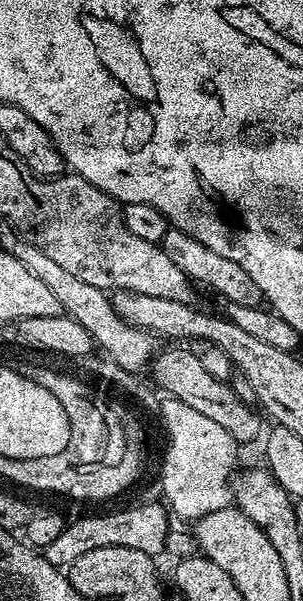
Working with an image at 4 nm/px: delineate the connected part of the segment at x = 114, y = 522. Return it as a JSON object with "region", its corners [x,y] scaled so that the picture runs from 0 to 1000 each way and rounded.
{"region":[[[535,835],[525,837],[459,837],[449,844],[419,844],[409,850],[366,850],[356,857],[274,857],[238,870],[231,865],[211,875],[208,885],[149,912],[162,940],[221,947],[241,933],[254,933],[254,927],[271,927],[307,913],[350,910],[465,913],[465,920],[482,923],[535,925],[551,908],[551,889],[571,882],[571,870],[558,862],[554,845]]]}

